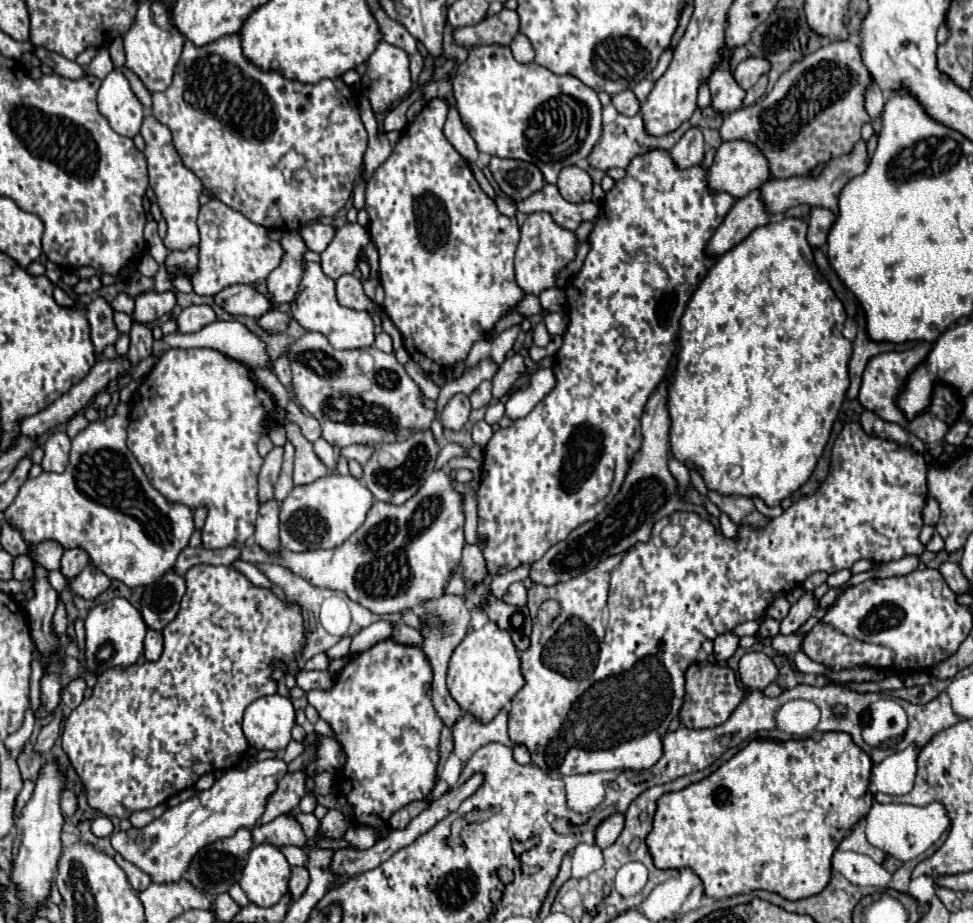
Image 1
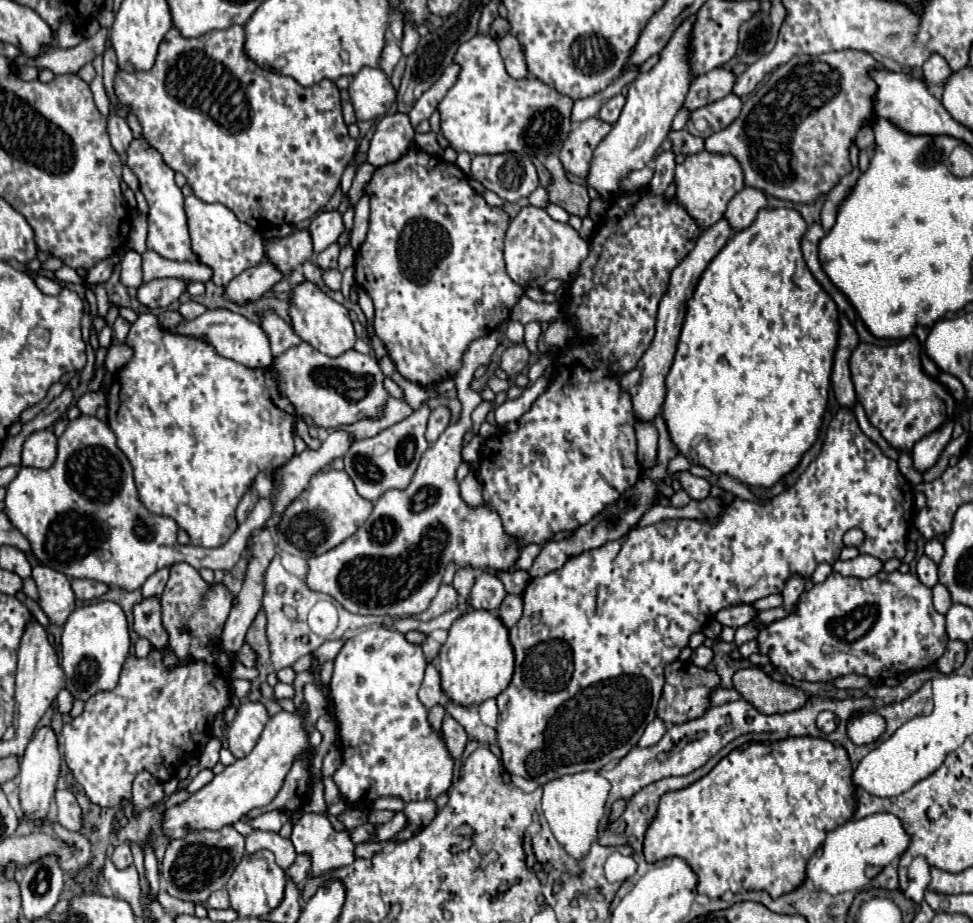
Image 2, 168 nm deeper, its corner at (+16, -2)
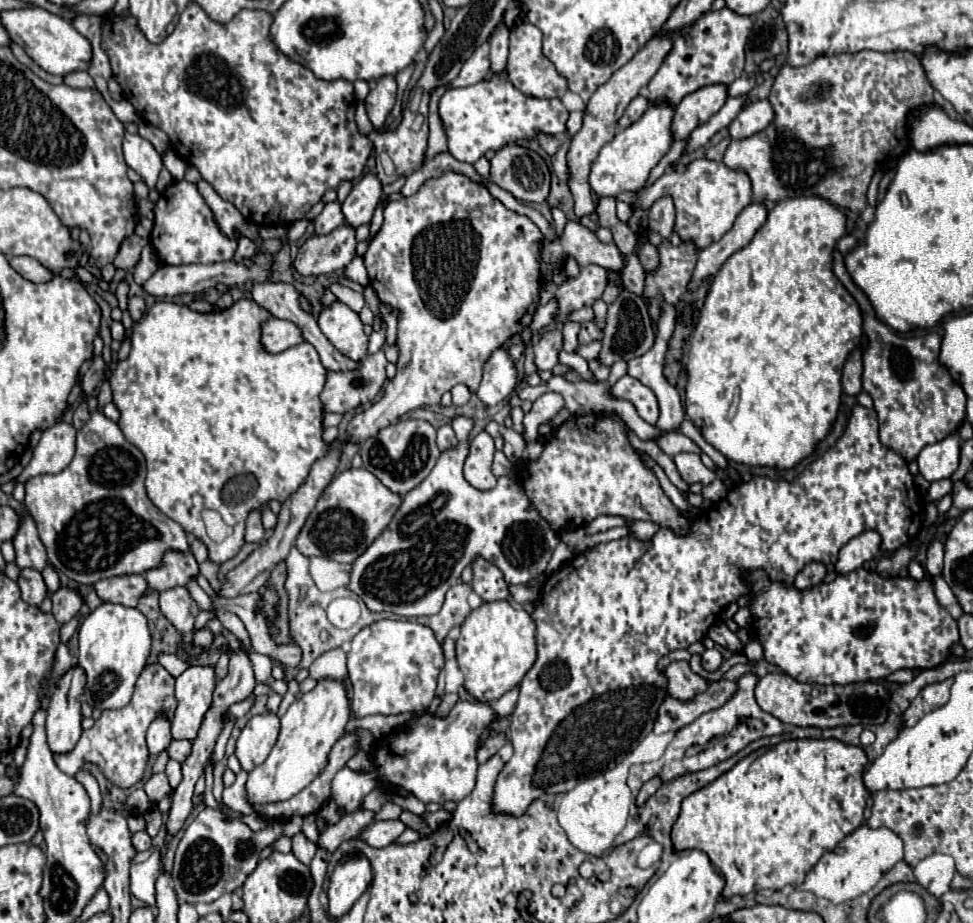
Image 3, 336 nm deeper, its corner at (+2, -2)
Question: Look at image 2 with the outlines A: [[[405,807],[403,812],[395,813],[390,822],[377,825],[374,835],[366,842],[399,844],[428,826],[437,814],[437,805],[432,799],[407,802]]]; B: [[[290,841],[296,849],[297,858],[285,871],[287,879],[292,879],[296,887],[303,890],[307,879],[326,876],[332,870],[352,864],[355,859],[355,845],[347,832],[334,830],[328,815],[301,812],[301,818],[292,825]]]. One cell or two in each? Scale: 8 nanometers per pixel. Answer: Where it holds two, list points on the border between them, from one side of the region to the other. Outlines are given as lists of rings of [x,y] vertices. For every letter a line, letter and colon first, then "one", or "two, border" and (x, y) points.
A: two, border (403, 812), (405, 823), (389, 841)
B: two, border (297, 855), (304, 853), (309, 857), (310, 864), (307, 878)

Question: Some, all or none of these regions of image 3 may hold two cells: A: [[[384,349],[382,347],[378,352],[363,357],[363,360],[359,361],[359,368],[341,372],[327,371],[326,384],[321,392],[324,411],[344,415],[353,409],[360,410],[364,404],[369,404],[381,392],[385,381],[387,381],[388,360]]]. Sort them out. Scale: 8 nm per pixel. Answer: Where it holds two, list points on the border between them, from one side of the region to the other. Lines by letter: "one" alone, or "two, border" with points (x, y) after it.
A: one

